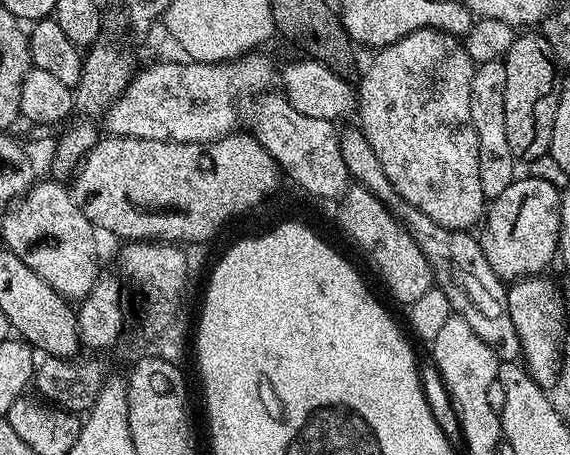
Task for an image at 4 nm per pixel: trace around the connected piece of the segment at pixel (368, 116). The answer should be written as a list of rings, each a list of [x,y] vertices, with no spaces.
[[[435,29],[415,30],[399,41],[378,50],[372,57],[375,58],[372,59],[371,66],[368,67],[367,74],[363,77],[363,82],[357,85],[357,118],[359,117],[357,125],[365,139],[368,140],[374,154],[377,155],[377,159],[380,160],[389,183],[393,183],[393,187],[401,195],[401,199],[413,203],[413,207],[417,207],[417,211],[425,211],[425,215],[429,215],[429,219],[433,219],[433,223],[441,223],[441,227],[470,230],[471,225],[478,226],[485,213],[485,198],[481,191],[477,131],[473,131],[473,119],[469,116],[469,91],[475,74],[475,65],[469,59],[466,49],[463,48],[462,40],[458,36],[440,33]]]

